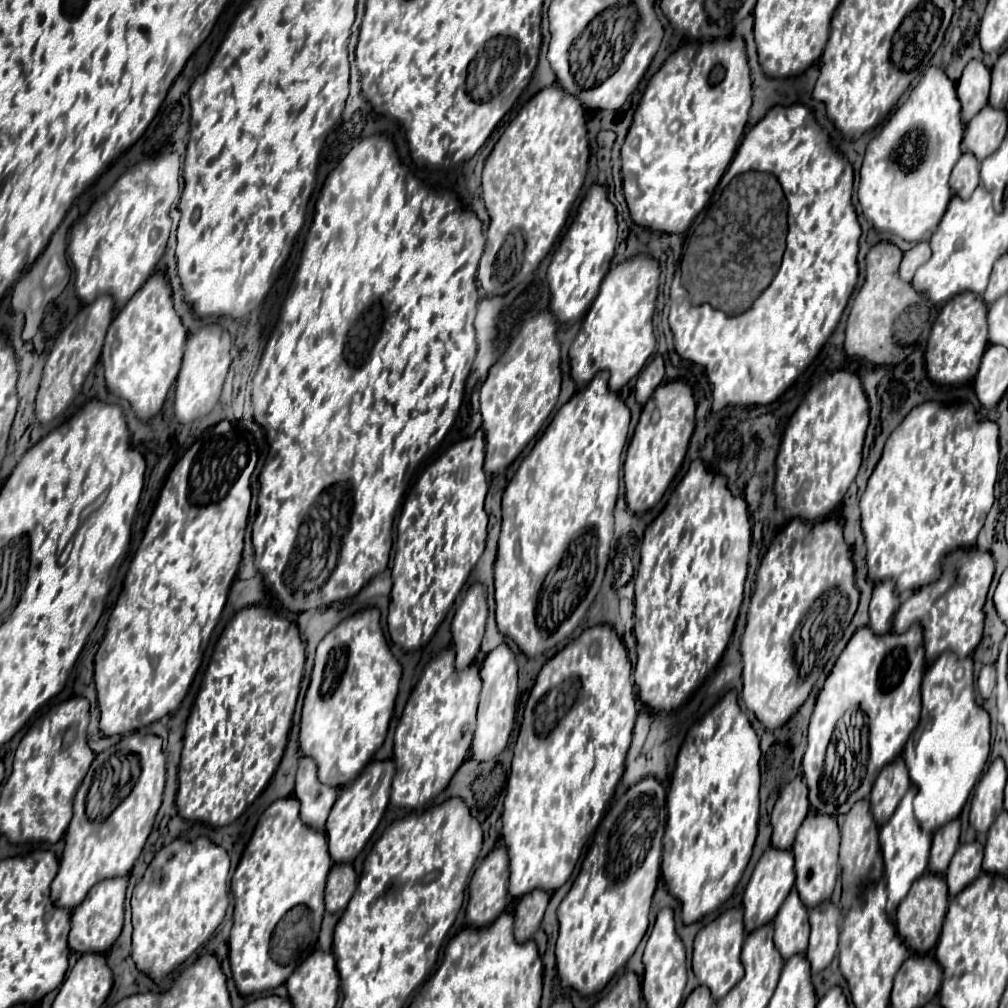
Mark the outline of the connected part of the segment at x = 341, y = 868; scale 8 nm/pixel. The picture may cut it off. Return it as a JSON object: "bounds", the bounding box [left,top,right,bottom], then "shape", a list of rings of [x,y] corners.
{"bounds":[326,865,356,913],"shape":[[[334,865],[326,883],[326,911],[340,913],[346,909],[356,889],[356,873],[352,865]]]}

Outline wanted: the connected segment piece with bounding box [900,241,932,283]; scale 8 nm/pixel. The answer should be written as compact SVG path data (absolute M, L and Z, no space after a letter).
M926 241L918 243L910 251L906 251L904 257L902 257L902 265L900 265L900 277L902 277L902 281L912 283L912 277L914 277L916 269L920 265L924 265L930 259L930 255L932 255L932 251L930 251L930 245Z

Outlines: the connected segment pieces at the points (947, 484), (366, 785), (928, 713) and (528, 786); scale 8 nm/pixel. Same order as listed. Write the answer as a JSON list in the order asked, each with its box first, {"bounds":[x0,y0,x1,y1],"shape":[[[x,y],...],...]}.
[{"bounds":[860,401,1000,595],"shape":[[[934,401],[918,405],[888,437],[868,487],[860,499],[862,531],[866,537],[866,567],[872,583],[892,579],[898,595],[908,595],[942,575],[942,559],[954,549],[972,549],[994,503],[994,485],[1000,463],[998,425],[976,421],[970,403],[942,407]]]},{"bounds":[326,761,394,863],"shape":[[[374,761],[360,773],[360,777],[352,785],[340,789],[340,795],[326,823],[328,849],[330,849],[330,857],[334,863],[352,863],[360,855],[360,851],[372,837],[374,829],[378,827],[386,811],[386,805],[390,799],[392,777],[394,777],[392,761]]]},{"bounds":[904,653,990,829],"shape":[[[944,653],[922,681],[922,719],[904,749],[904,761],[914,787],[926,801],[926,817],[922,817],[926,829],[940,829],[960,815],[990,755],[990,715],[974,701],[972,673],[970,657],[958,661]]]},{"bounds":[502,625,638,899],"shape":[[[596,625],[586,629],[576,641],[568,643],[558,655],[554,655],[538,674],[535,684],[528,698],[528,703],[524,707],[524,721],[520,727],[520,735],[516,741],[516,749],[514,749],[514,759],[512,759],[512,773],[508,779],[508,787],[506,787],[506,799],[504,799],[504,811],[502,811],[502,837],[506,843],[506,851],[510,857],[510,895],[520,899],[522,895],[534,891],[534,889],[544,889],[548,893],[554,893],[556,889],[560,889],[572,875],[582,847],[588,843],[588,839],[592,837],[592,833],[596,831],[600,819],[604,817],[606,805],[612,799],[618,781],[622,779],[624,773],[624,759],[632,741],[632,729],[634,729],[634,721],[638,715],[636,709],[636,697],[634,697],[634,687],[632,687],[632,665],[628,661],[628,653],[626,647],[622,645],[620,637],[614,633],[614,629],[610,625]]]}]

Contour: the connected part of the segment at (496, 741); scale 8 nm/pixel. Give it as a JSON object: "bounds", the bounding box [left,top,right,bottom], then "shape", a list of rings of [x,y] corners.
{"bounds":[470,645,518,763],"shape":[[[508,645],[496,647],[490,655],[486,655],[482,669],[482,695],[480,695],[480,707],[478,707],[478,725],[472,739],[470,755],[472,759],[484,763],[490,759],[496,759],[508,745],[510,733],[514,731],[514,715],[516,715],[516,699],[518,699],[518,665],[508,649]]]}

